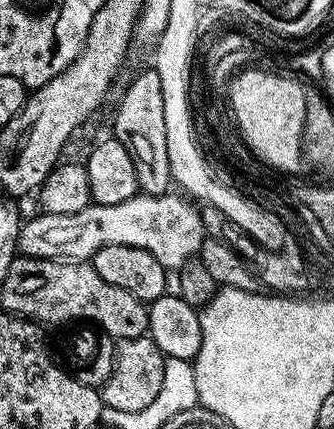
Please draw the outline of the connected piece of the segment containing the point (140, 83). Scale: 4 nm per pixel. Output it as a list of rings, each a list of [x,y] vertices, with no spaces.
[[[152,66],[142,72],[126,88],[114,112],[113,139],[119,140],[132,158],[139,189],[148,196],[164,196],[171,191],[168,166],[168,138],[164,130],[164,98],[160,90],[160,74]]]

